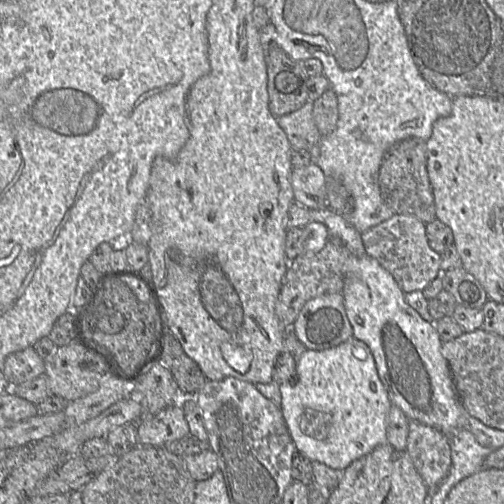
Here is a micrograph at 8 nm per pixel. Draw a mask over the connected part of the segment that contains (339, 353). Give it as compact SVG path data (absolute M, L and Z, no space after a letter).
M355 337L326 350L307 349L296 366L293 380L279 385L281 412L296 451L311 461L344 470L356 459L387 443L386 423L392 405L369 347Z

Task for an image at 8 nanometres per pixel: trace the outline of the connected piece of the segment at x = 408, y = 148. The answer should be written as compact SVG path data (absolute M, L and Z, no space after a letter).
M409 137L394 143L381 163L378 184L381 195L395 214L415 216L424 224L436 219L434 196L427 172L427 145L424 140Z

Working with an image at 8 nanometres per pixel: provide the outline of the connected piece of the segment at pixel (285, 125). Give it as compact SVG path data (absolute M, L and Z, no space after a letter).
M308 101L300 109L276 117L277 123L284 130L291 147L308 152L321 139L321 134L313 119L313 103L314 101Z

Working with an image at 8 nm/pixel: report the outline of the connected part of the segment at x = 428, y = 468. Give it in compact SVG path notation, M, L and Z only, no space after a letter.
M408 421L406 451L430 495L447 476L451 466L449 437L433 427Z

